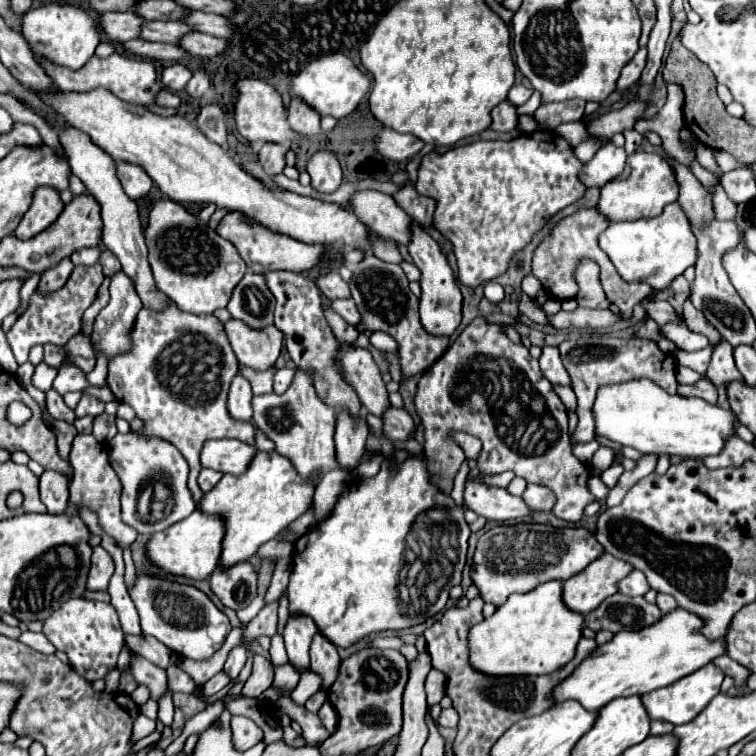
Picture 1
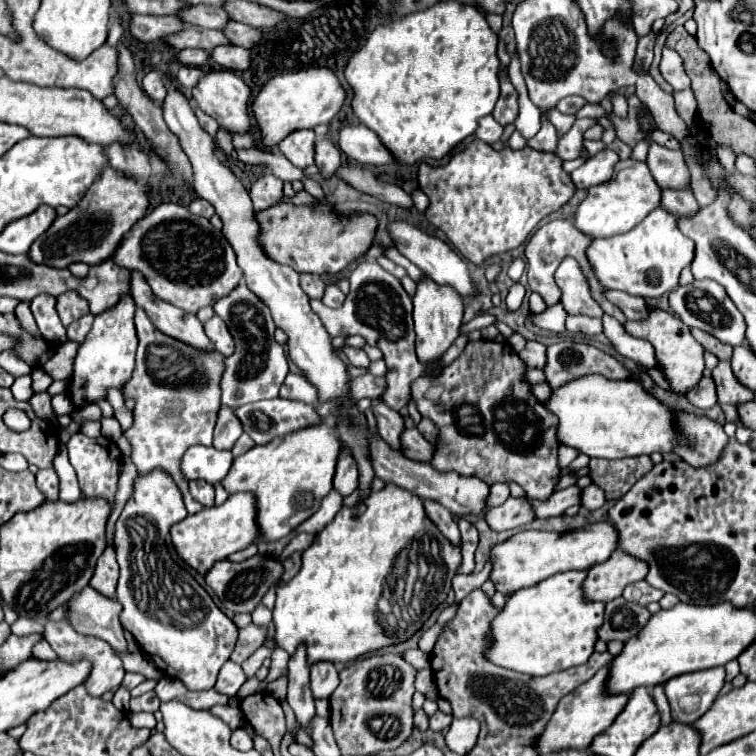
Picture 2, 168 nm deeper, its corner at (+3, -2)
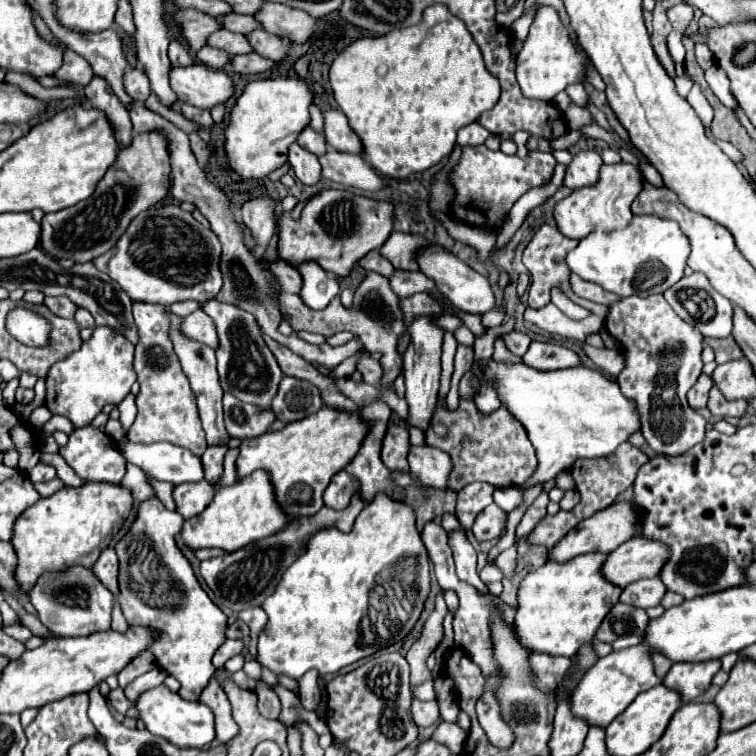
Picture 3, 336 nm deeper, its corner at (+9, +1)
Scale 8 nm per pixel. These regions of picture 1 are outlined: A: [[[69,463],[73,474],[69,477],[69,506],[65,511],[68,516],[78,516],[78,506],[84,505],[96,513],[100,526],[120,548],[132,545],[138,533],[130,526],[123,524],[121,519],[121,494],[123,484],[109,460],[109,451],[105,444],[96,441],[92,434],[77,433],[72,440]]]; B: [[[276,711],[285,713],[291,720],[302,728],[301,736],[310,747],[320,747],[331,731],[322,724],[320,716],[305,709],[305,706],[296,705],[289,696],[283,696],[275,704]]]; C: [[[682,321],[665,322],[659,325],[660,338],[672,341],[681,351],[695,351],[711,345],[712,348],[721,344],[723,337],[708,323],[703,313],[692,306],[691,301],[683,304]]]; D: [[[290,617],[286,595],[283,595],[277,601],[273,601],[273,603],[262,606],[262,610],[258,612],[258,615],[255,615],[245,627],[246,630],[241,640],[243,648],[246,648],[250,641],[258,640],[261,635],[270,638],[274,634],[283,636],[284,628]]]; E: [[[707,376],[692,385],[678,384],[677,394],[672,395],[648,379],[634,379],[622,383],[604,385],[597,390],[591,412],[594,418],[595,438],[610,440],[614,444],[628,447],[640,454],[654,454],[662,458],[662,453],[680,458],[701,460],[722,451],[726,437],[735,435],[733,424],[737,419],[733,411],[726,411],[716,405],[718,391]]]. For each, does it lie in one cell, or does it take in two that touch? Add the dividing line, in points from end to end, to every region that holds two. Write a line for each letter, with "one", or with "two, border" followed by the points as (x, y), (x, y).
A: one
B: one
C: two, border (682, 321), (691, 331), (702, 334), (709, 343)
D: two, border (279, 600), (276, 614), (277, 633)
E: two, border (677, 394), (698, 397), (715, 405)

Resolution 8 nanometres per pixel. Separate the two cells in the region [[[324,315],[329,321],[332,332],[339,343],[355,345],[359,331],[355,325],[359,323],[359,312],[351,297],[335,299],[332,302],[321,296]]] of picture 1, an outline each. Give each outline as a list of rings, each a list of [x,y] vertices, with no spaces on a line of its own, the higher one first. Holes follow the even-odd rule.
[[[321,296],[324,315],[329,321],[329,325],[332,332],[338,339],[339,343],[346,343],[346,345],[355,345],[358,339],[359,331],[355,329],[355,326],[350,325],[330,308],[330,301],[327,297]]]
[[[351,297],[333,300],[330,303],[330,308],[350,325],[355,326],[359,323],[359,312]]]

